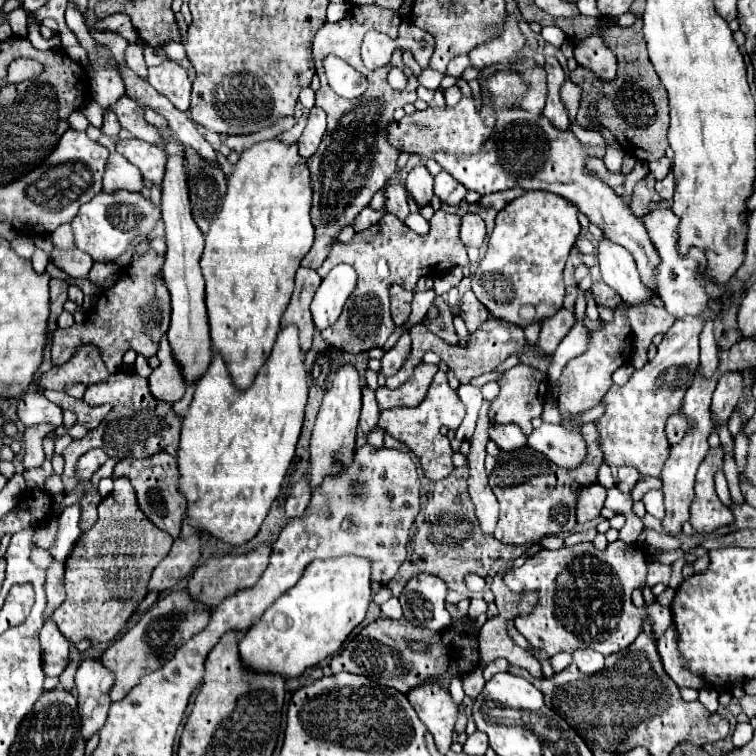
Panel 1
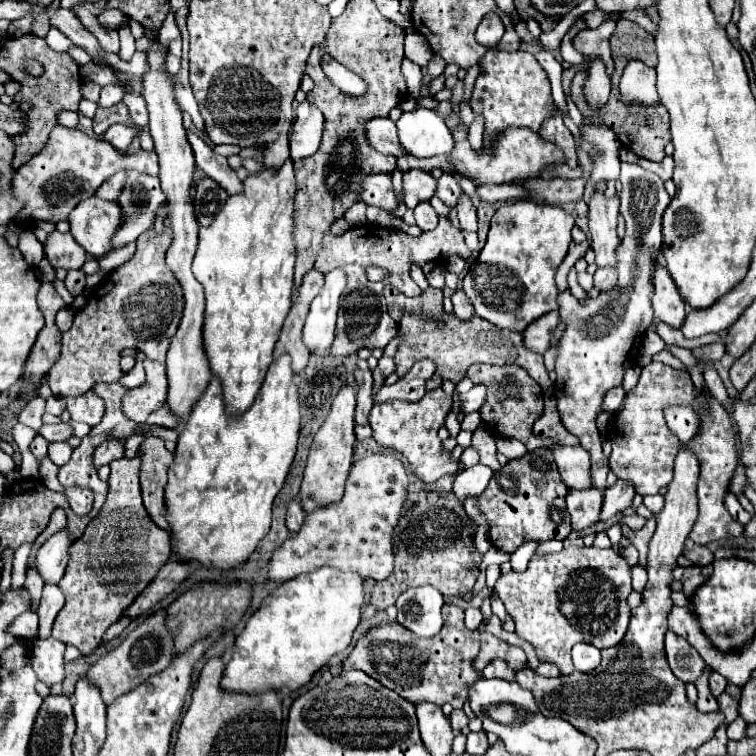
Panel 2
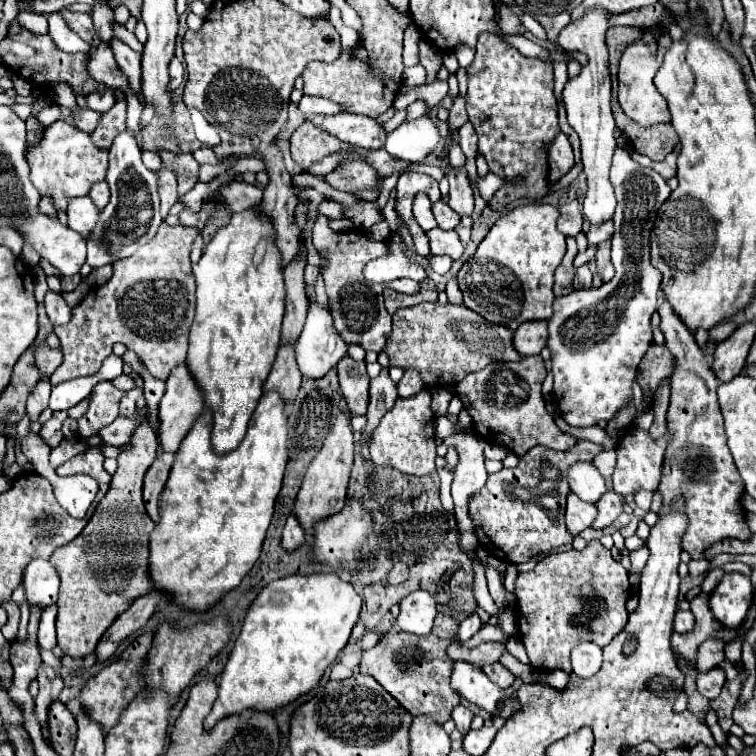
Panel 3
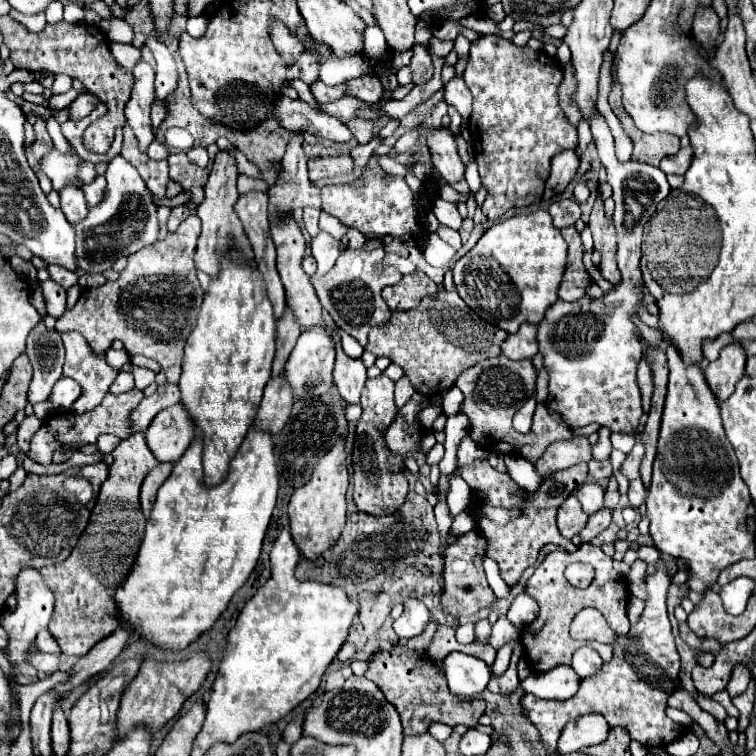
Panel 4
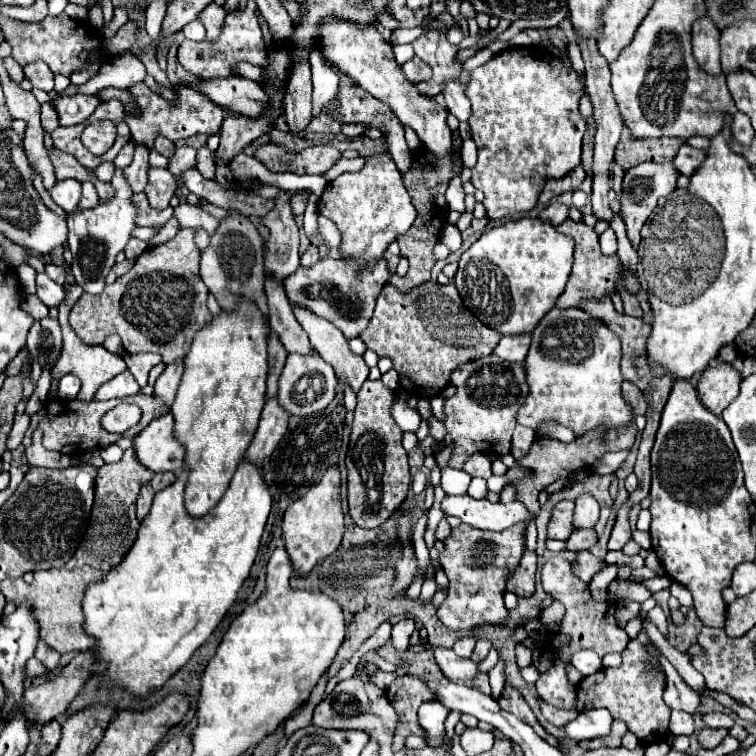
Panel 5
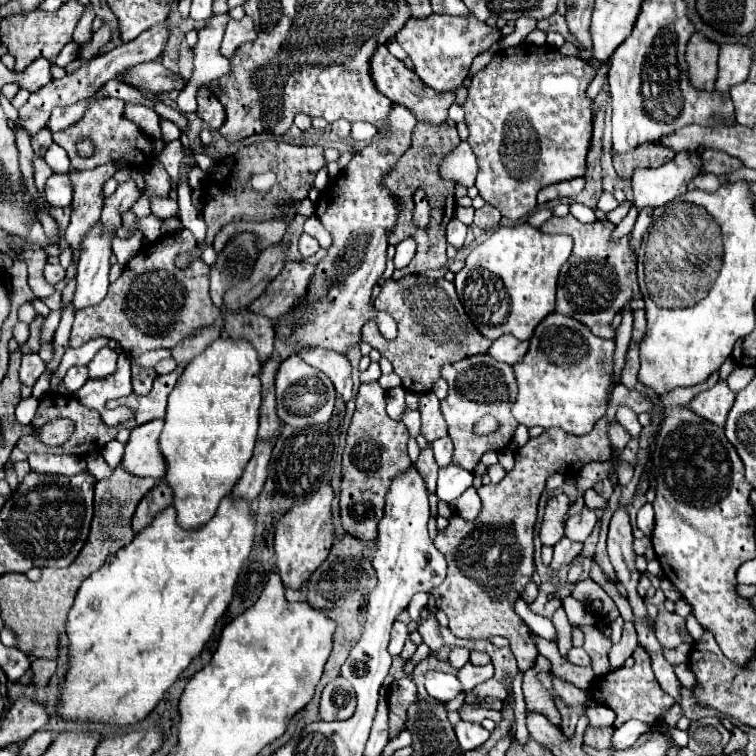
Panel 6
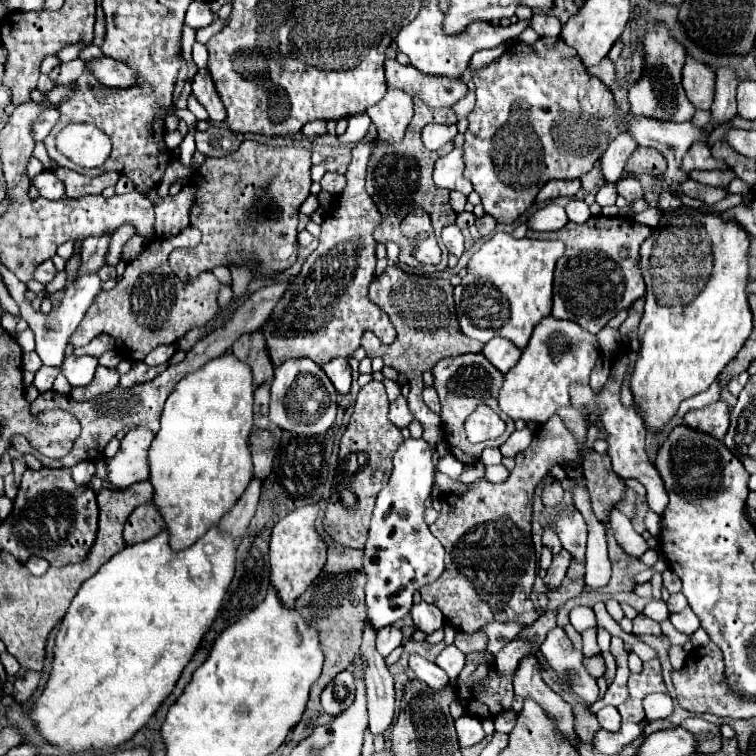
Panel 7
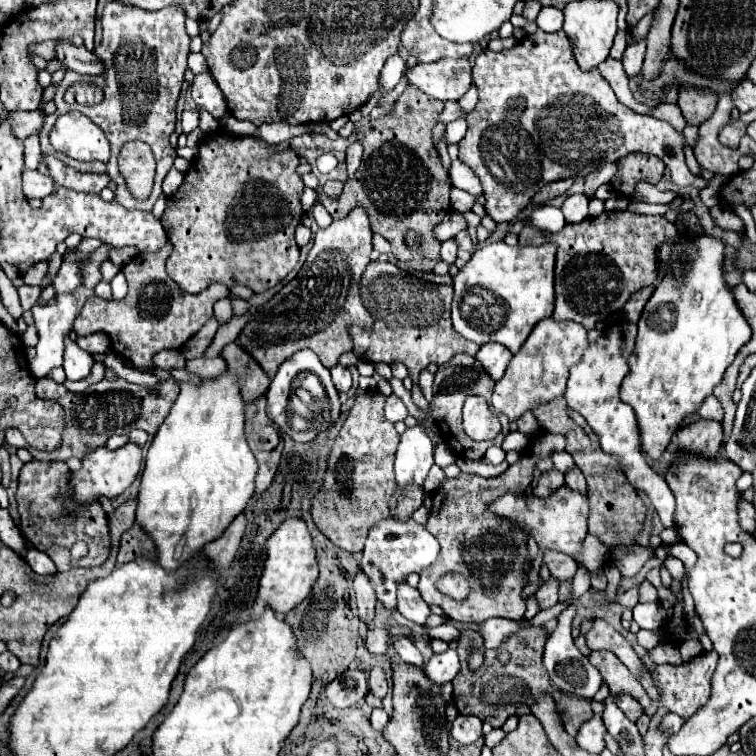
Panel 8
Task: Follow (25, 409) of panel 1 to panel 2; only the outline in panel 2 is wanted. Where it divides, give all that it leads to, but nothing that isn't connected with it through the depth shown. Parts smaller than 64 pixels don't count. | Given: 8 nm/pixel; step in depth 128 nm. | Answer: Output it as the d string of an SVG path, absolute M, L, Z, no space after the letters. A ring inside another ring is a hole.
M50 396L50 398L48 398L48 402L46 402L46 412L54 414L54 416L60 416L64 410L66 410L64 398L60 398L60 396Z

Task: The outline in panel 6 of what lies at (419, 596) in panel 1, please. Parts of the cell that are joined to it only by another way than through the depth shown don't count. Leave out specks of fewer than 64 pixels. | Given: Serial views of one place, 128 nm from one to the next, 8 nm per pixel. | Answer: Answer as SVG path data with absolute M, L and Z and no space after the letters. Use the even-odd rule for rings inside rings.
M396 620L396 622L394 622L394 626L392 626L388 652L390 652L392 656L398 656L398 654L402 652L402 646L404 646L406 638L408 638L408 628L406 628L406 624L404 624L404 622L400 622L400 620Z

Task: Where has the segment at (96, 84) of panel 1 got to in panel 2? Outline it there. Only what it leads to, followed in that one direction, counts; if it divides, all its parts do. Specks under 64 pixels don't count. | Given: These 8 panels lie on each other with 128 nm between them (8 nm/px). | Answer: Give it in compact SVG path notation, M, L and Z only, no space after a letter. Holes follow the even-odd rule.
M104 86L102 92L100 92L100 100L98 100L98 106L102 108L110 108L114 104L118 104L124 96L124 90L120 86Z

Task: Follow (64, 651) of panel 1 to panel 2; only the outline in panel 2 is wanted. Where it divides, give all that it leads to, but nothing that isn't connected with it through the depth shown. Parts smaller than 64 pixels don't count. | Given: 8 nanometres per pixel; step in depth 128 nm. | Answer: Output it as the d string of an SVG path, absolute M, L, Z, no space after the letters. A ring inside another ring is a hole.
M56 638L38 640L32 652L32 666L36 668L36 676L48 688L64 680L64 644Z

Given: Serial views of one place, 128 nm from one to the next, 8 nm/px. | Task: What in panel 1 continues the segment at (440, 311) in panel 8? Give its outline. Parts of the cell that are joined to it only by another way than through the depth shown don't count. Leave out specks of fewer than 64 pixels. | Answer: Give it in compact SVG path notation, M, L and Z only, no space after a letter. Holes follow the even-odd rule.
M490 316L474 334L470 334L468 344L466 344L464 348L458 346L458 344L452 346L452 344L444 342L444 340L438 338L436 334L428 332L422 324L416 324L416 326L410 330L410 338L412 338L412 352L410 352L410 358L414 358L414 366L404 364L402 370L400 370L396 376L386 378L386 386L390 386L390 388L400 386L400 384L408 378L408 374L422 362L422 356L424 356L428 350L436 352L436 354L442 358L442 362L446 362L446 366L454 372L454 376L458 378L460 384L468 384L474 376L492 372L492 370L494 370L500 362L504 362L508 356L512 356L512 354L522 354L522 352L524 352L524 346L526 346L526 336L524 336L524 330L522 330L520 326L506 324L506 322L496 320L496 318L492 318L492 316Z

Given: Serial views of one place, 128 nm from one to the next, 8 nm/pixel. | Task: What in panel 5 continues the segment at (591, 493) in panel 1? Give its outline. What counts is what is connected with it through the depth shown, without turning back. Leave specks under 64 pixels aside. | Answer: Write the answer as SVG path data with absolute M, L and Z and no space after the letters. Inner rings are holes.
M560 500L554 510L552 510L552 518L548 522L548 538L556 538L556 540L566 540L574 526L572 526L572 514L574 514L574 502L570 500Z

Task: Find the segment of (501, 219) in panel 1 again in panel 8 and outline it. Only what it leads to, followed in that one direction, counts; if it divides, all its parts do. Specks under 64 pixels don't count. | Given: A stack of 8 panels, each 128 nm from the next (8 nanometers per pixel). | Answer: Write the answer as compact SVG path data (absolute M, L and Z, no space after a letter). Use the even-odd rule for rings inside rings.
M502 240L478 248L452 278L452 324L476 344L500 342L512 354L520 350L532 328L554 312L556 244L508 246Z

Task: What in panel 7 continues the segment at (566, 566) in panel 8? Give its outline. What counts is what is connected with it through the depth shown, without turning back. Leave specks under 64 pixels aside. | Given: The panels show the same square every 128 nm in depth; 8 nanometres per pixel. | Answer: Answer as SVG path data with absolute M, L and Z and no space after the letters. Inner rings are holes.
M547 526L544 528L544 538L542 538L542 542L544 542L546 548L550 548L552 554L558 554L558 552L562 550L562 544L560 544L560 540L556 538L556 531L552 527Z

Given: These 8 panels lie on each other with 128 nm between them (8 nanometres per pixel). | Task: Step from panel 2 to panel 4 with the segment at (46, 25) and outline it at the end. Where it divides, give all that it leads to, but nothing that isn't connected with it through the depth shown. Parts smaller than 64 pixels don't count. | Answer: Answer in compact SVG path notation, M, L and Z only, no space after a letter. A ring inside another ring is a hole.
M10 10L10 16L14 18L14 20L18 20L20 24L24 24L30 32L40 32L44 26L47 25L45 12L42 11L40 14L34 15L25 15L22 12L16 12L16 10Z

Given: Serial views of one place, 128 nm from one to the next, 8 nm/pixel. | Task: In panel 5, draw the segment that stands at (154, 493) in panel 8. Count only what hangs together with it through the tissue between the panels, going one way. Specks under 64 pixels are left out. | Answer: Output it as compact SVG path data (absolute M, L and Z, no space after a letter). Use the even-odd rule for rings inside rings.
M240 302L236 312L220 312L206 328L202 328L192 348L186 354L186 368L176 392L176 400L172 402L172 416L174 416L174 434L176 440L184 446L184 466L188 468L188 480L184 488L184 506L186 512L194 518L208 514L218 500L224 496L238 464L242 462L248 444L256 432L256 424L260 412L264 408L264 392L266 392L266 370L268 370L268 324L262 312L252 302Z

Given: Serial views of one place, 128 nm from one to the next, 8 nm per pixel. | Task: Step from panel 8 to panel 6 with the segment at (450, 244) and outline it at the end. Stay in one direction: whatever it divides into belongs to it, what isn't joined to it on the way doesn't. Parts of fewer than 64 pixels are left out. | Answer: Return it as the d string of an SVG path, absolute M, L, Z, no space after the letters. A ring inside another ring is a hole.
M452 218L450 222L448 222L448 226L446 226L446 240L448 240L448 244L452 244L454 248L462 248L462 244L464 244L464 238L466 238L466 226L460 222L460 220L456 220L456 218Z

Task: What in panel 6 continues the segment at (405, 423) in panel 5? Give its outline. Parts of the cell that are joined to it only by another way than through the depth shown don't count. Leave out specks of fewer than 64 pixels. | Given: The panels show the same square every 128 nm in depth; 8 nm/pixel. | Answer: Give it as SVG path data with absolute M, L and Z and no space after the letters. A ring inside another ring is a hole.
M392 388L388 390L388 398L386 398L386 412L392 420L400 420L400 414L404 412L406 404L404 404L404 388Z

